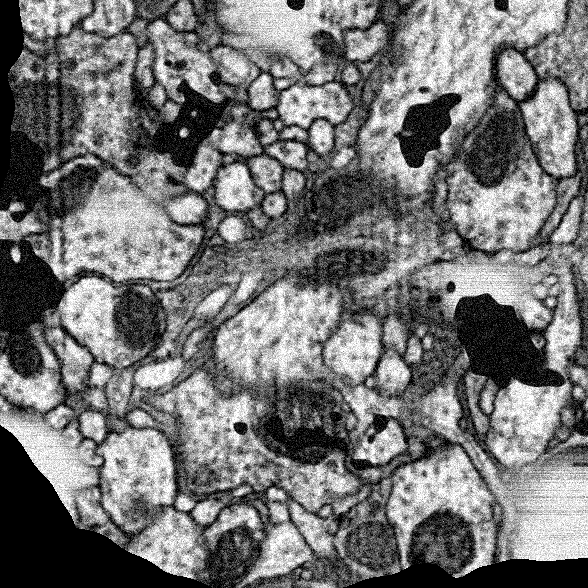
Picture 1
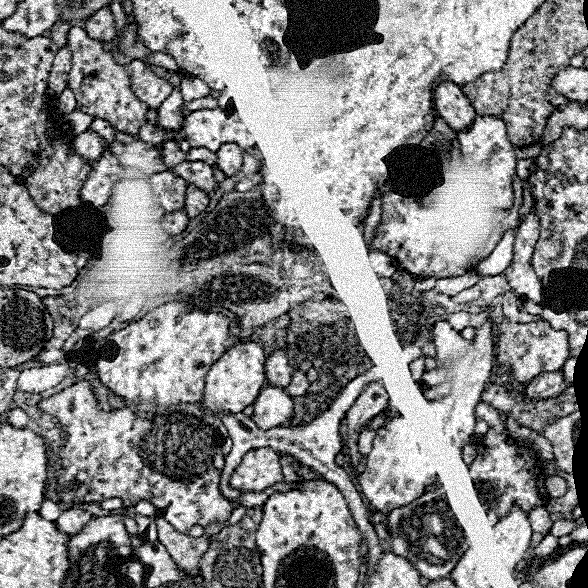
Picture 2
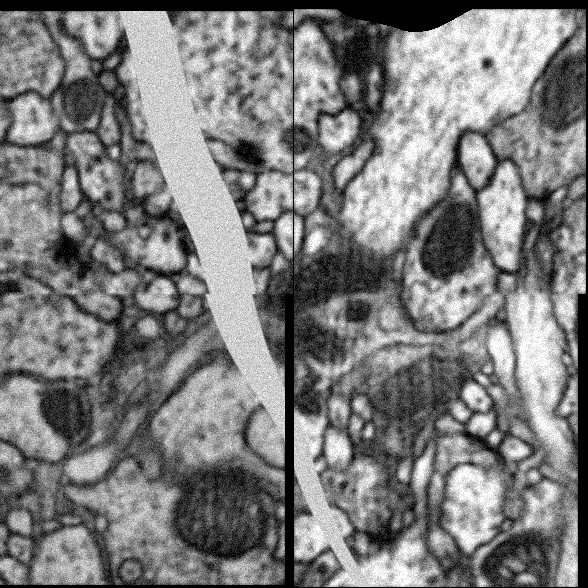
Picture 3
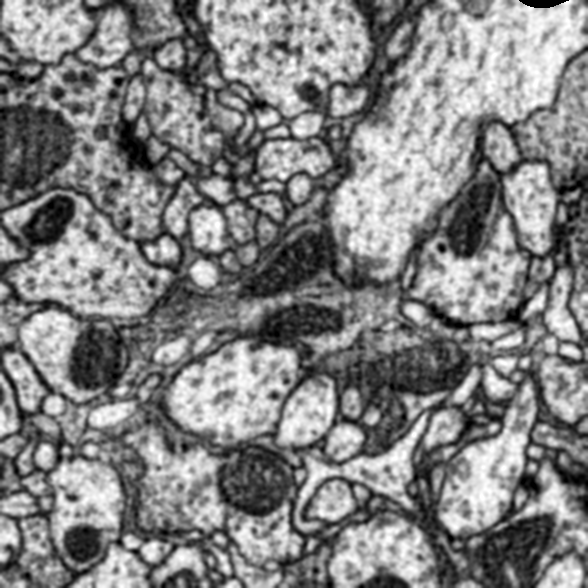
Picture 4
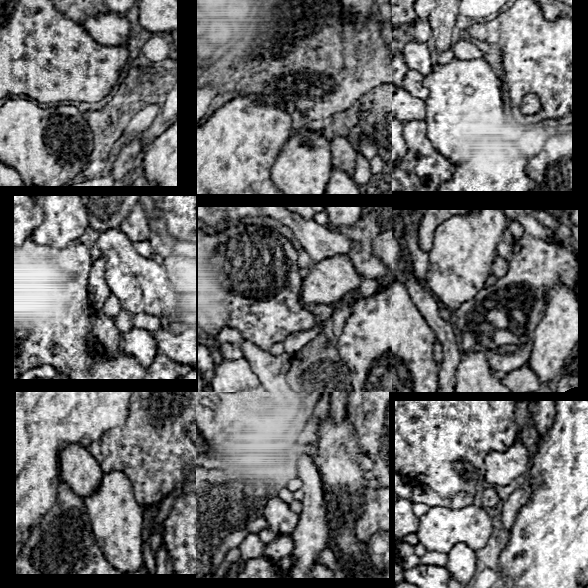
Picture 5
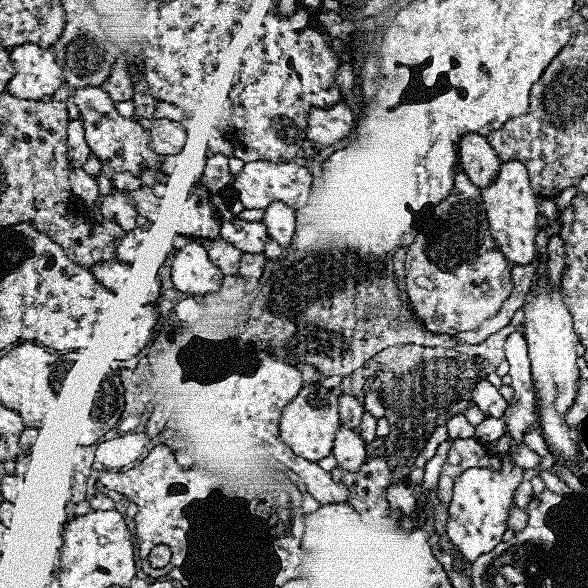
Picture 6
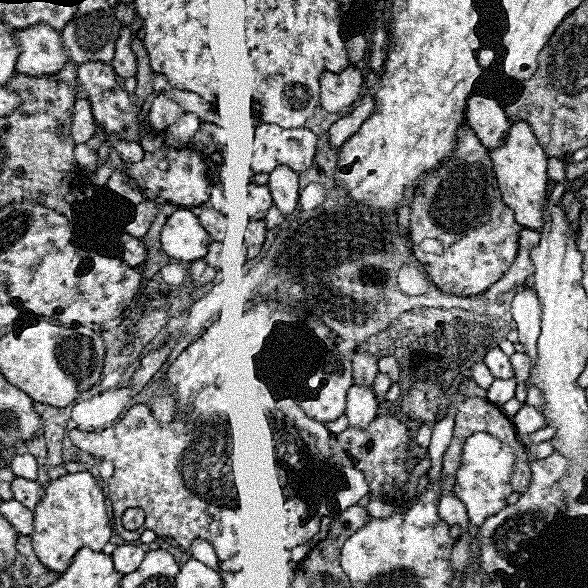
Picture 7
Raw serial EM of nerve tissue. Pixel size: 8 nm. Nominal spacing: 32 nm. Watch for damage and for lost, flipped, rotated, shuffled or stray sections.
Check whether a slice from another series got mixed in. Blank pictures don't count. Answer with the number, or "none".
none

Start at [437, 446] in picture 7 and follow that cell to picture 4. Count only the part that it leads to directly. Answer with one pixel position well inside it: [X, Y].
[385, 577]

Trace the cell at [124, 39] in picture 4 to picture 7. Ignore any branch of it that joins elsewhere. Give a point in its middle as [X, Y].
[41, 53]

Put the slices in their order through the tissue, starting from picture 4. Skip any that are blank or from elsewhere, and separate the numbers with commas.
4, 2, 1, 5, 6, 3, 7

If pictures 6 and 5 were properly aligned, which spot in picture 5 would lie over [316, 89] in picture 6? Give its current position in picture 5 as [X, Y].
[495, 431]

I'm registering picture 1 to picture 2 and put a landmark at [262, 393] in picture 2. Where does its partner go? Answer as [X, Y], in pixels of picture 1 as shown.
[380, 365]

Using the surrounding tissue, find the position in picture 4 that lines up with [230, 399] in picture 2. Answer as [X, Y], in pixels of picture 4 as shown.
[306, 429]

